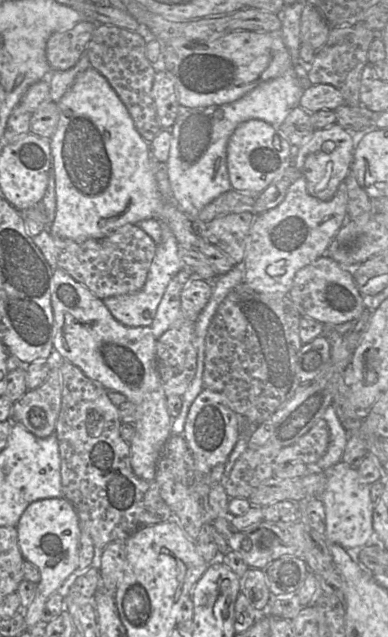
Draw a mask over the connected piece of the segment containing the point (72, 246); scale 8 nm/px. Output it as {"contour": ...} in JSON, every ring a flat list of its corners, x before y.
{"contour":[[126,224,100,238,72,240,54,237,54,244,58,267,102,300,140,291,146,282,157,246,137,224]]}

